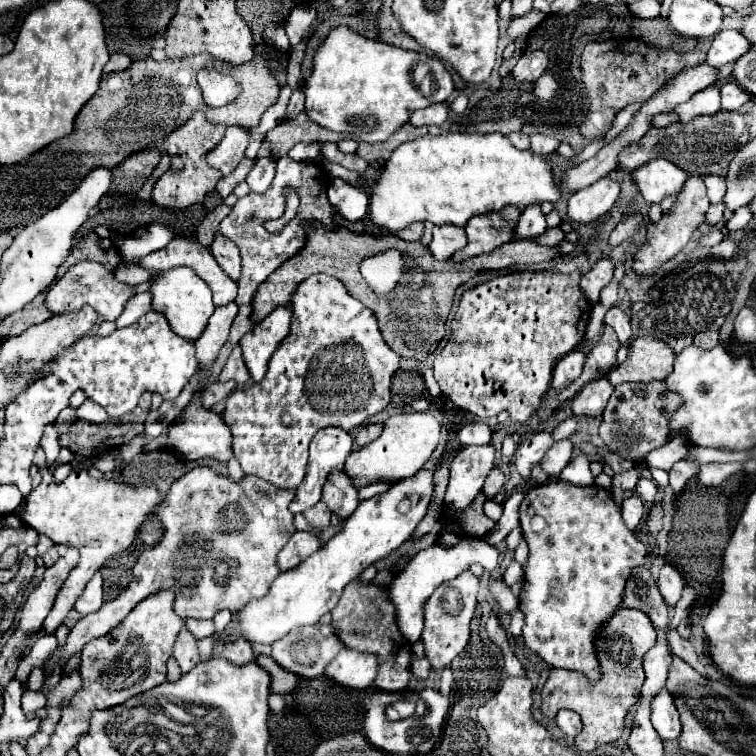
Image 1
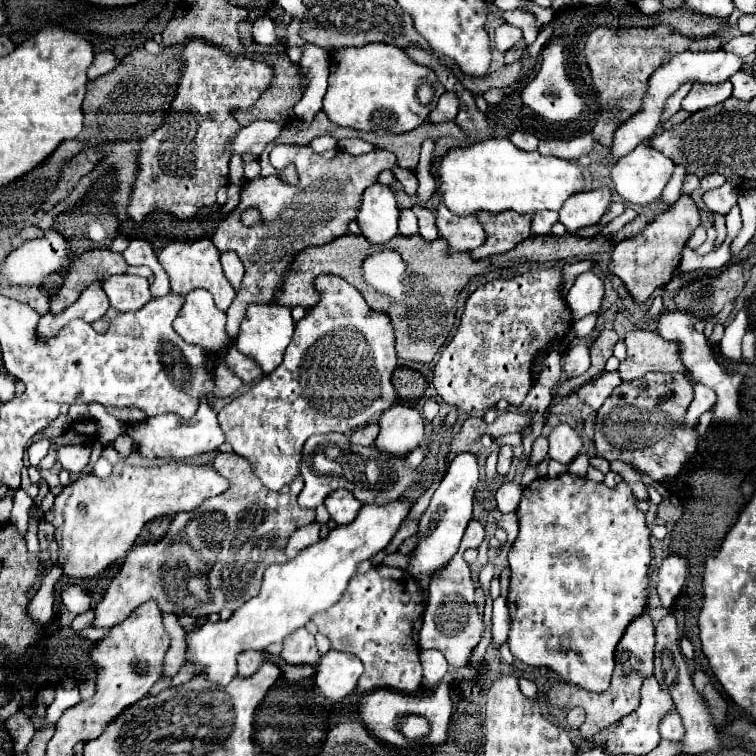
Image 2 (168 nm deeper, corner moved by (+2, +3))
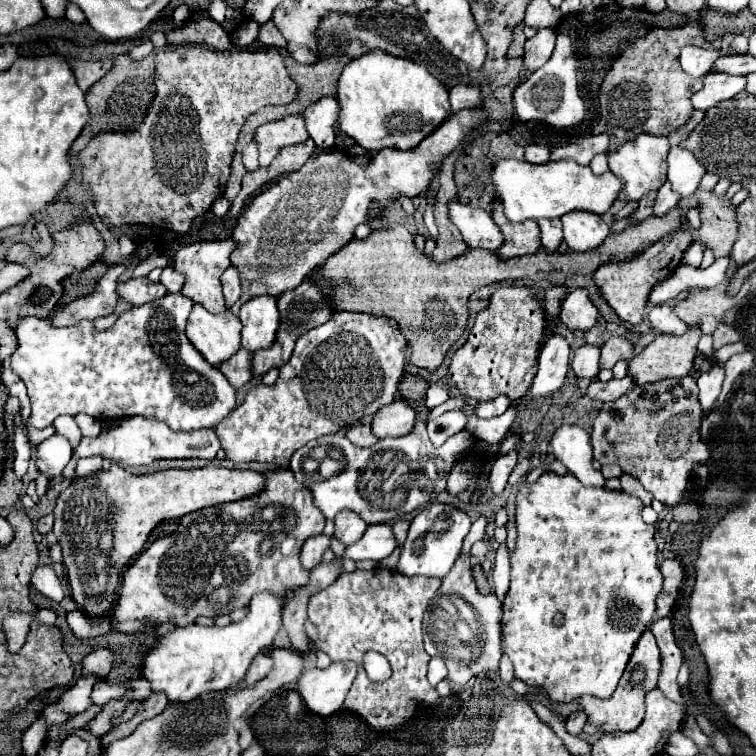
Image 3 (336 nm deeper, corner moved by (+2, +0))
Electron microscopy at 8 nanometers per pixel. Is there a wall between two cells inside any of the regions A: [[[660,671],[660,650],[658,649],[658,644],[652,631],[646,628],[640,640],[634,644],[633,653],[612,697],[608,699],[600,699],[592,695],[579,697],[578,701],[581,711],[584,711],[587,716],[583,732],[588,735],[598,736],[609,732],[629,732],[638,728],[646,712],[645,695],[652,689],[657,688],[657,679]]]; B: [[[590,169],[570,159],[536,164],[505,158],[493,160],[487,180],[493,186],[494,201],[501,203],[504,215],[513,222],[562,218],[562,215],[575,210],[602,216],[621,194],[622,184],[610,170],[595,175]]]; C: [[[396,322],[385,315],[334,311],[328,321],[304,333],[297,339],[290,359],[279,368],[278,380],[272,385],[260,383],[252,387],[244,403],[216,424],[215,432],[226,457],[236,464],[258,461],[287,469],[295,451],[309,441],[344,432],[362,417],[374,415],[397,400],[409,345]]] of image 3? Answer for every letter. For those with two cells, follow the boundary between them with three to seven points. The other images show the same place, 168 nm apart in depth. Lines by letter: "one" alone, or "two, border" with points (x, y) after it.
A: one
B: one
C: one

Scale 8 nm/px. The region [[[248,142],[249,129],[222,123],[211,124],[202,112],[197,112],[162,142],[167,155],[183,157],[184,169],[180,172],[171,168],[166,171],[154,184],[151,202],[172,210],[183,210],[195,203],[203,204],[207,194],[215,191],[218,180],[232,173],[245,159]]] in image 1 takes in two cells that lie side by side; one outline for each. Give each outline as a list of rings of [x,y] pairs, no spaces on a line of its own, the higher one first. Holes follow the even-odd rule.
[[[197,112],[197,114],[191,116],[190,120],[172,131],[171,135],[166,136],[166,139],[162,142],[165,153],[170,156],[182,156],[184,169],[177,172],[170,168],[155,182],[151,196],[153,204],[159,205],[159,207],[168,207],[172,210],[183,210],[195,203],[203,204],[207,194],[215,191],[218,180],[223,177],[220,171],[209,166],[205,157],[224,137],[226,128],[227,126],[222,123],[209,123],[202,112]]]
[[[227,126],[224,137],[205,159],[210,167],[217,169],[223,176],[228,175],[245,159],[249,142],[249,129]]]

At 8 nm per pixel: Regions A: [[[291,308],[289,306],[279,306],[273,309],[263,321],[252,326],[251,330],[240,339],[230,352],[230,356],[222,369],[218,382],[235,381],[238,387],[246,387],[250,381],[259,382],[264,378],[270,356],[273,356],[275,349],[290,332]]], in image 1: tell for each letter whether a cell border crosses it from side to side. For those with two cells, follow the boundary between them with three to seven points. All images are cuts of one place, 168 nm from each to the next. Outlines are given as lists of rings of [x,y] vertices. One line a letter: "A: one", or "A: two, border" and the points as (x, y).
A: two, border (239, 344), (243, 362), (251, 380)

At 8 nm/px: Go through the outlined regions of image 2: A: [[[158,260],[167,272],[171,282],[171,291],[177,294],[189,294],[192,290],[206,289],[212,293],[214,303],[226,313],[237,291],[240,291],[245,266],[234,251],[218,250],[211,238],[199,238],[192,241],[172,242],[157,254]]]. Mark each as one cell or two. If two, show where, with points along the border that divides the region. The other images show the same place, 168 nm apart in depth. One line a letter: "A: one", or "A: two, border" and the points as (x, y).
A: two, border (222, 252), (220, 254), (220, 262), (223, 275), (236, 291)

